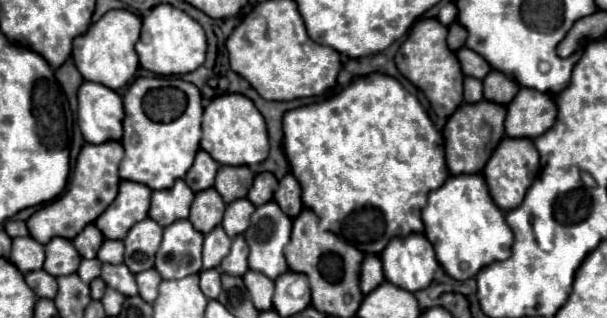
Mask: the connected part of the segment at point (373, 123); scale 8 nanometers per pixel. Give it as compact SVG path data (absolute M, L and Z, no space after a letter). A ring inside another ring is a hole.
M385 73L357 77L333 97L291 109L284 114L283 133L285 155L301 183L303 203L317 213L321 229L337 233L365 255L379 255L393 237L423 233L421 209L425 197L449 177L445 157L441 157L445 141L419 99L395 77Z

